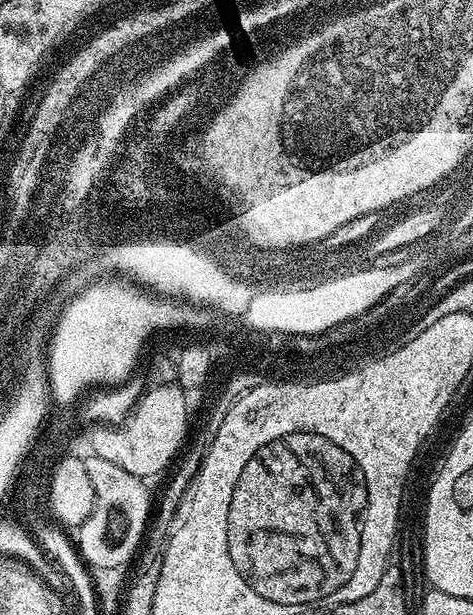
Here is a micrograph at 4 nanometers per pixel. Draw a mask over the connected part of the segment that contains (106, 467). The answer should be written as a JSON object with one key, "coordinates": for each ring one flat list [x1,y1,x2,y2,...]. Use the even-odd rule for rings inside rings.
{"coordinates":[[86,456,84,467,94,491,94,507,91,514,101,519,100,528,96,528,95,531,91,530,91,523,84,522,80,526,77,533,79,537,77,541,75,539,80,558,85,563,93,561,103,567,117,565,125,557,133,559,140,550,153,509,153,502,151,503,149,491,144,486,144,480,123,471,121,467,116,467,102,457],[111,501,117,507,115,511,111,507]]}

